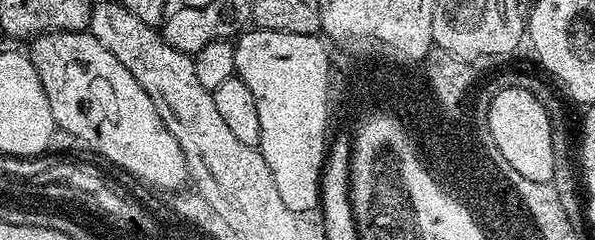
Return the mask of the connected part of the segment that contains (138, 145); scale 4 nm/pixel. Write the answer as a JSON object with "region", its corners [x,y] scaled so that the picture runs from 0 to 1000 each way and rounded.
{"region":[[[96,125],[92,142],[59,154],[49,192],[47,221],[67,317],[67,350],[74,350],[74,400],[81,400],[81,450],[87,450],[96,538],[118,558],[133,596],[153,608],[158,642],[188,667],[188,683],[202,683],[202,700],[222,717],[222,733],[254,783],[272,800],[308,788],[304,775],[316,758],[316,713],[303,600],[296,600],[289,550],[282,550],[276,500],[269,500],[269,467],[262,467],[262,433],[255,433],[249,383],[229,350],[229,317],[222,317],[222,300],[215,300],[215,283],[208,283],[161,150],[128,125]]]}

